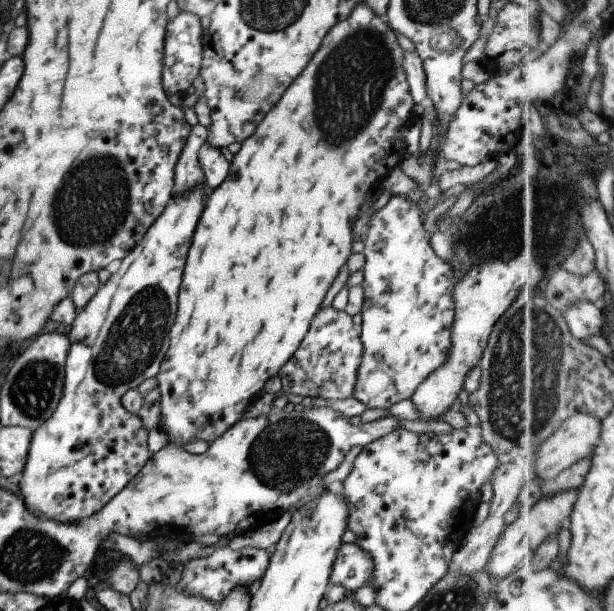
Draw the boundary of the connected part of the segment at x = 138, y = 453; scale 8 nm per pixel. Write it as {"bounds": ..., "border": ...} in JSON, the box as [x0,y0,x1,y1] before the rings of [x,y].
{"bounds":[18,184,209,524],"border":[[[202,184],[186,194],[173,195],[144,238],[122,259],[120,268],[101,285],[84,308],[76,311],[76,318],[67,335],[70,352],[65,364],[62,400],[54,414],[33,431],[26,464],[18,478],[23,504],[26,508],[36,508],[36,512],[48,520],[68,524],[90,518],[150,461],[148,430],[144,428],[140,416],[130,414],[122,406],[121,398],[130,389],[136,389],[146,378],[157,376],[166,356],[186,254],[196,222],[200,220],[209,197],[204,187],[205,184]]]}

